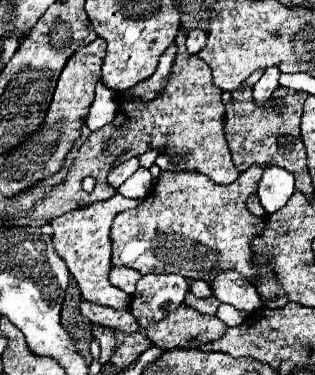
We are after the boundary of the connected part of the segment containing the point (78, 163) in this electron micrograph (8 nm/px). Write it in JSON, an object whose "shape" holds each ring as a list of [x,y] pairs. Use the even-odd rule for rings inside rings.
{"shape":[[[180,29],[176,37],[178,53],[172,67],[172,75],[160,97],[150,103],[126,103],[126,113],[120,107],[116,119],[108,123],[108,127],[94,131],[80,147],[66,181],[54,187],[50,191],[50,197],[44,197],[34,205],[34,213],[30,215],[32,219],[54,219],[56,215],[68,213],[76,207],[86,207],[96,201],[106,201],[114,197],[116,189],[106,183],[110,169],[150,149],[158,149],[160,153],[168,153],[170,157],[180,155],[178,171],[198,171],[202,175],[208,175],[216,183],[232,183],[240,177],[240,171],[230,159],[230,149],[224,137],[222,91],[216,89],[216,85],[212,83],[210,67],[198,55],[188,55],[184,41],[186,31]],[[128,107],[132,109],[132,113]],[[84,177],[96,179],[96,187],[92,193],[86,193],[82,189]]]}

